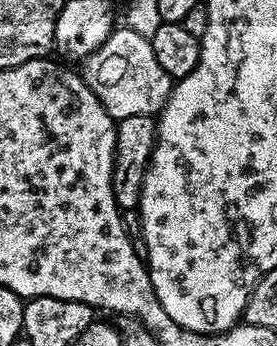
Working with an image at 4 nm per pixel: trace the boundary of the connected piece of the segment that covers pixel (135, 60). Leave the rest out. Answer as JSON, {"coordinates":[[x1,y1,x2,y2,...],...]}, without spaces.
{"coordinates":[[127,25,112,30,110,37,106,37,106,41,102,41,94,53,82,60,82,67,86,85,117,121,139,115,159,116,174,86,166,69,162,69,162,65,158,65,158,60,154,58,151,38,134,33,134,29]]}

